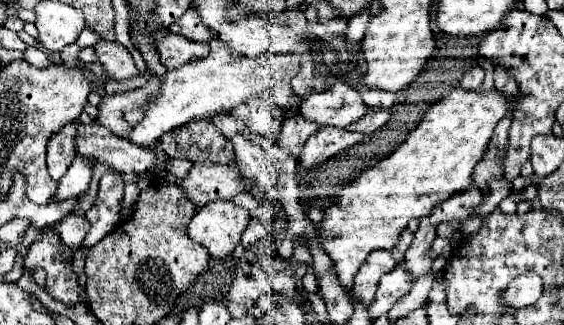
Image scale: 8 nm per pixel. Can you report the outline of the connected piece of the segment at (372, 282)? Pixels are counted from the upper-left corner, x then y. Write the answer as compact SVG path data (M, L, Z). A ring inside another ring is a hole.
M403 230L399 244L393 250L375 250L373 254L369 254L367 260L361 264L359 272L355 274L353 298L359 298L363 304L369 306L369 302L373 302L373 290L377 288L379 278L391 272L401 262L405 250L411 246L411 240L413 232Z

